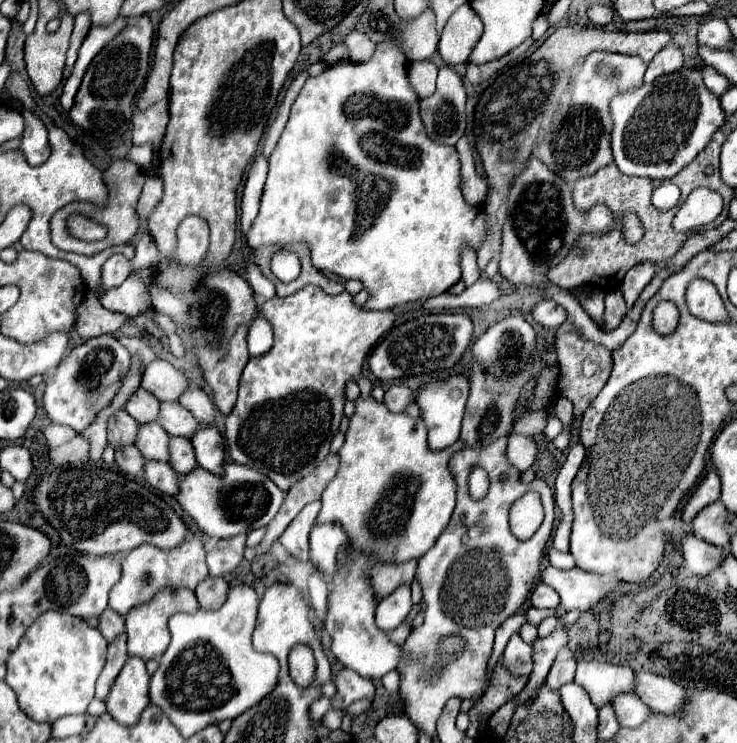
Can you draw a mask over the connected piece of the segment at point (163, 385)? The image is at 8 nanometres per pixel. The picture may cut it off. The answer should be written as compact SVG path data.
M155 358L151 364L147 364L141 386L163 402L163 400L177 400L181 392L189 386L189 382L183 376L183 372L175 370L169 362Z

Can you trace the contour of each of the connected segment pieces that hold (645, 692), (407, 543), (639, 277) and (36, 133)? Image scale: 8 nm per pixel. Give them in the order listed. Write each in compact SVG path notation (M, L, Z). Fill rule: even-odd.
M635 672L635 694L653 710L653 712L679 712L685 700L685 690L671 682L665 676L645 672Z
M359 396L355 400L355 412L349 418L349 428L345 442L339 450L339 470L335 478L327 484L321 496L321 512L317 522L339 522L347 532L353 546L361 552L375 554L383 562L401 564L411 558L421 558L447 528L449 518L455 508L457 484L449 472L449 458L463 448L463 440L453 446L433 452L427 446L427 428L421 418L409 418L403 414L389 412L383 404L375 402L371 396Z
M638 264L627 272L622 281L621 290L629 308L635 304L641 290L651 282L651 278L653 278L651 264Z
M25 112L23 118L25 118L25 130L19 150L25 152L29 164L43 164L51 156L48 130L45 124L31 112Z

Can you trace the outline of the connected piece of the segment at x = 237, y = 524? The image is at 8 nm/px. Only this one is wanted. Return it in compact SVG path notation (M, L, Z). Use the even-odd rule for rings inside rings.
M225 462L221 476L195 466L191 472L179 476L179 492L175 494L175 500L193 518L197 528L213 538L231 538L267 526L283 498L285 492L267 480L267 476L235 462Z

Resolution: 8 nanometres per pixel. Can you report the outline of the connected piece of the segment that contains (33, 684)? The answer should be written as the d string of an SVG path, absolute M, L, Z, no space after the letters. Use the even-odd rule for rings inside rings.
M65 612L41 614L23 634L15 652L7 658L5 682L17 696L21 710L35 722L51 724L69 714L85 714L95 696L95 680L105 664L107 640L83 618Z

